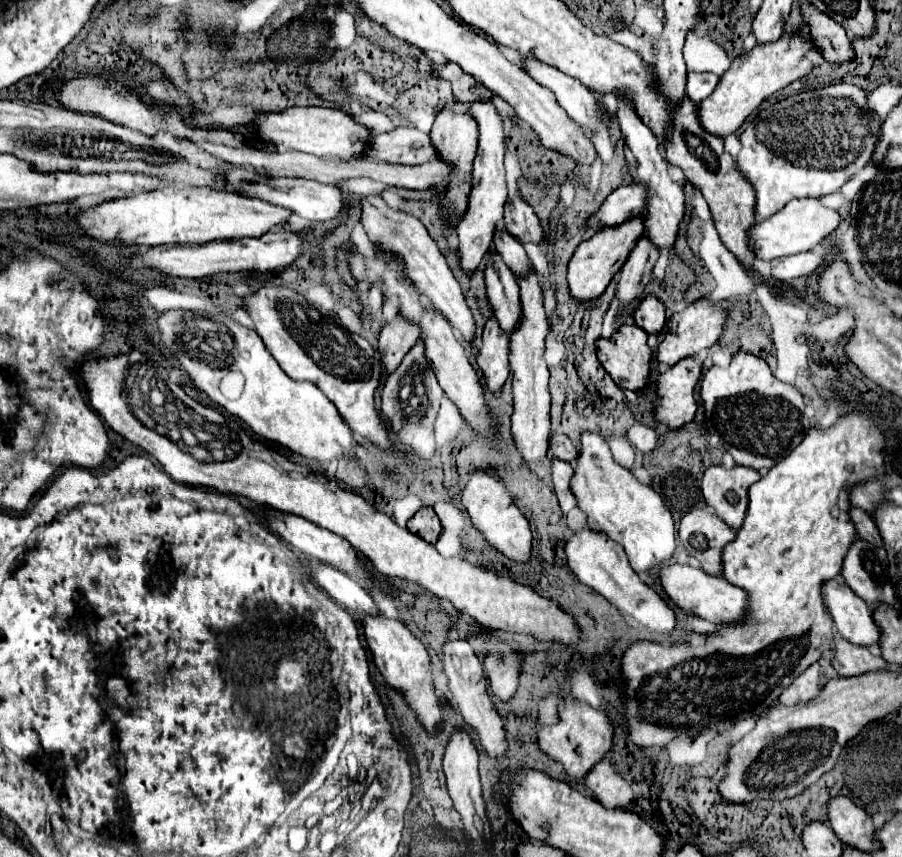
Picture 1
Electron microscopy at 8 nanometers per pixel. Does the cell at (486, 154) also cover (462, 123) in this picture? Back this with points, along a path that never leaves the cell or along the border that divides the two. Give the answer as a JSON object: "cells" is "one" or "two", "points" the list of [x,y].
{"cells":"two","points":[[461,216],[466,212],[468,193],[471,193],[472,165],[476,158],[479,139],[478,124],[468,111]]}

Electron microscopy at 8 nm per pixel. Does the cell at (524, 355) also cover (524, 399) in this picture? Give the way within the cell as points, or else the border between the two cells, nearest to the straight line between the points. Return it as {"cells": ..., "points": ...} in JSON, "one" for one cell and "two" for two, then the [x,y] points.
{"cells":"one","points":[[523,388]]}

